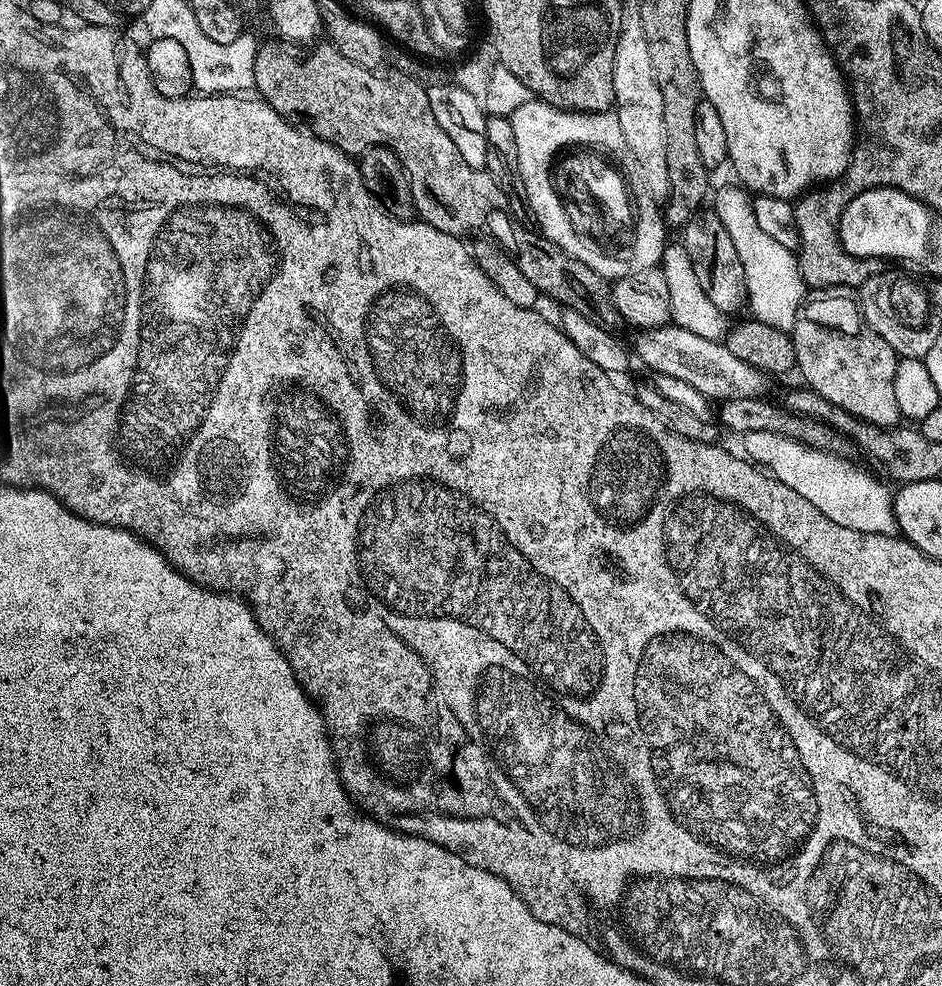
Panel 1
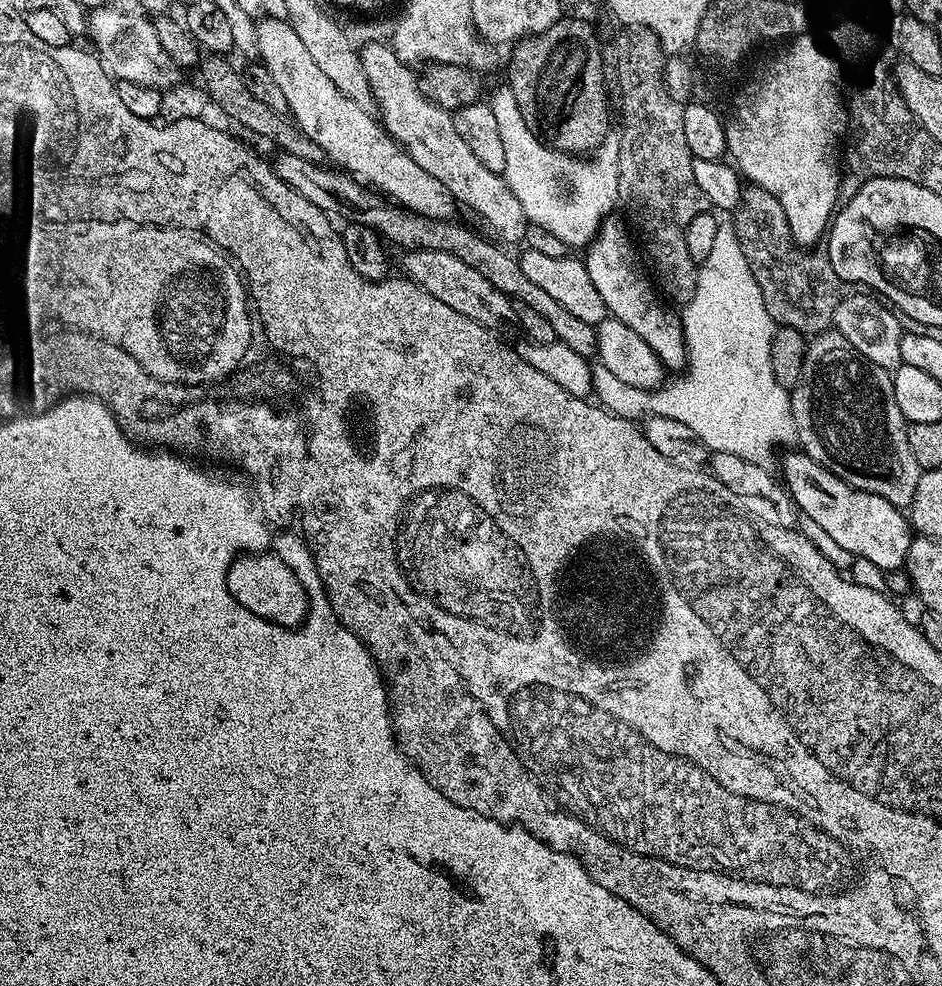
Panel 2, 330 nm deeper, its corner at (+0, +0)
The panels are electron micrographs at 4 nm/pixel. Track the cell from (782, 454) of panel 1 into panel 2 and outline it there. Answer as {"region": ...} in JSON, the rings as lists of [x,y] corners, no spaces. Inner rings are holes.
{"region":[[[721,221],[718,234],[714,236],[714,245],[699,265],[696,289],[682,308],[682,323],[684,345],[688,348],[684,380],[659,390],[636,391],[634,386],[620,382],[615,374],[606,370],[606,366],[597,363],[592,369],[595,399],[609,412],[633,422],[643,421],[646,414],[649,417],[677,419],[693,431],[709,453],[738,454],[738,458],[746,458],[746,462],[771,465],[772,451],[779,444],[797,443],[792,398],[789,389],[781,386],[778,378],[774,378],[774,366],[770,366],[774,325],[766,310],[766,302],[762,302],[762,290],[759,290],[745,252],[738,242],[736,227],[731,221]]]}

